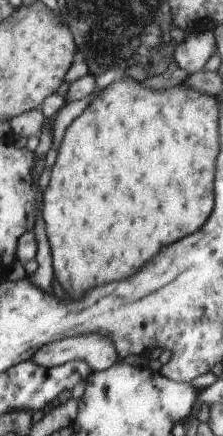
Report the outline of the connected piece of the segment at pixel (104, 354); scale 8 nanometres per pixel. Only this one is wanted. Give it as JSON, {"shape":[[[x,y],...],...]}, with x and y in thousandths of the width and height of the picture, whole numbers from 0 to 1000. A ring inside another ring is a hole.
{"shape":[[[354,768],[211,787],[139,823],[193,844],[377,826],[413,853],[484,846],[534,826],[520,794],[444,768]]]}

